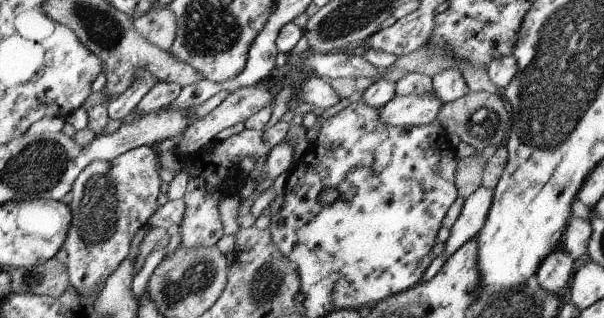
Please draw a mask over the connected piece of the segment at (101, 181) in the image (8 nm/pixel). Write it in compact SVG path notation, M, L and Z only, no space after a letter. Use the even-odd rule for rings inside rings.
M139 146L109 161L93 160L82 169L71 186L71 221L67 230L67 237L63 241L66 259L68 283L75 289L75 293L83 293L89 297L91 293L99 293L105 280L125 257L129 251L129 243L137 229L145 227L149 215L157 209L157 195L159 195L159 167L157 155L151 151L150 146Z

